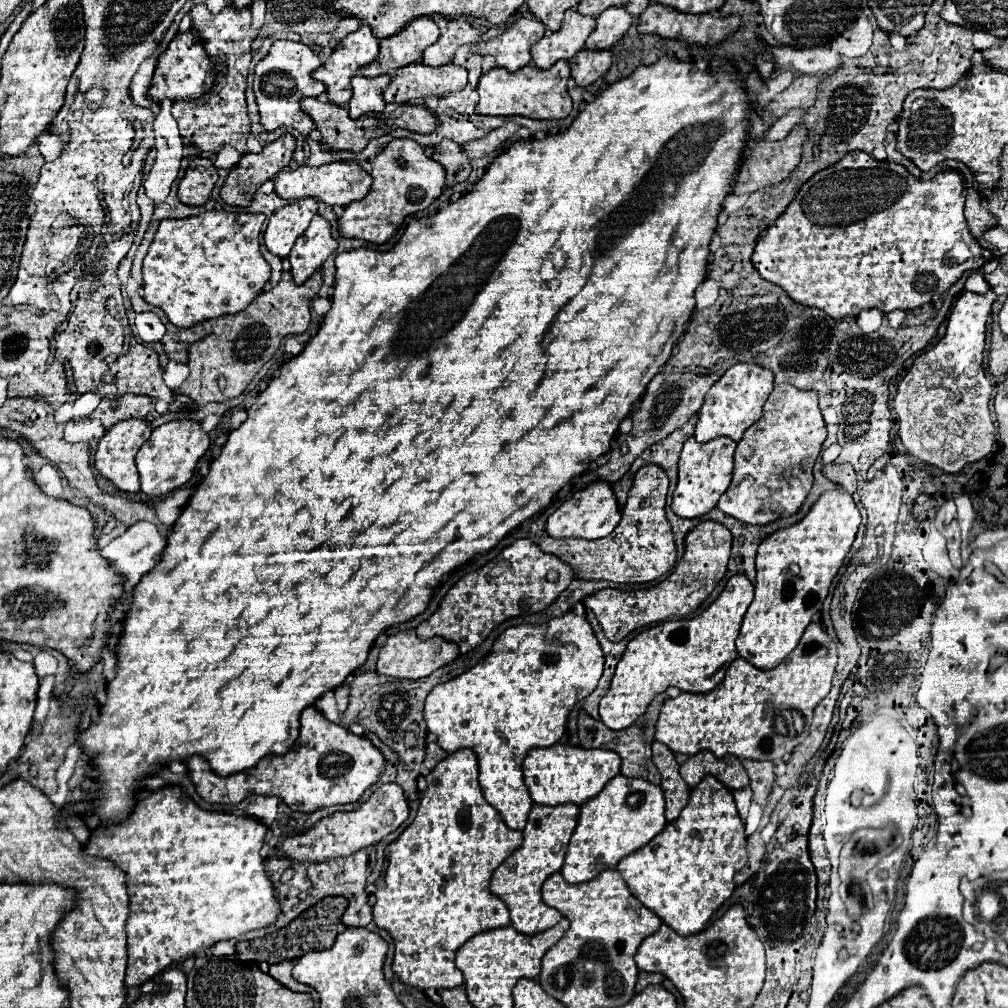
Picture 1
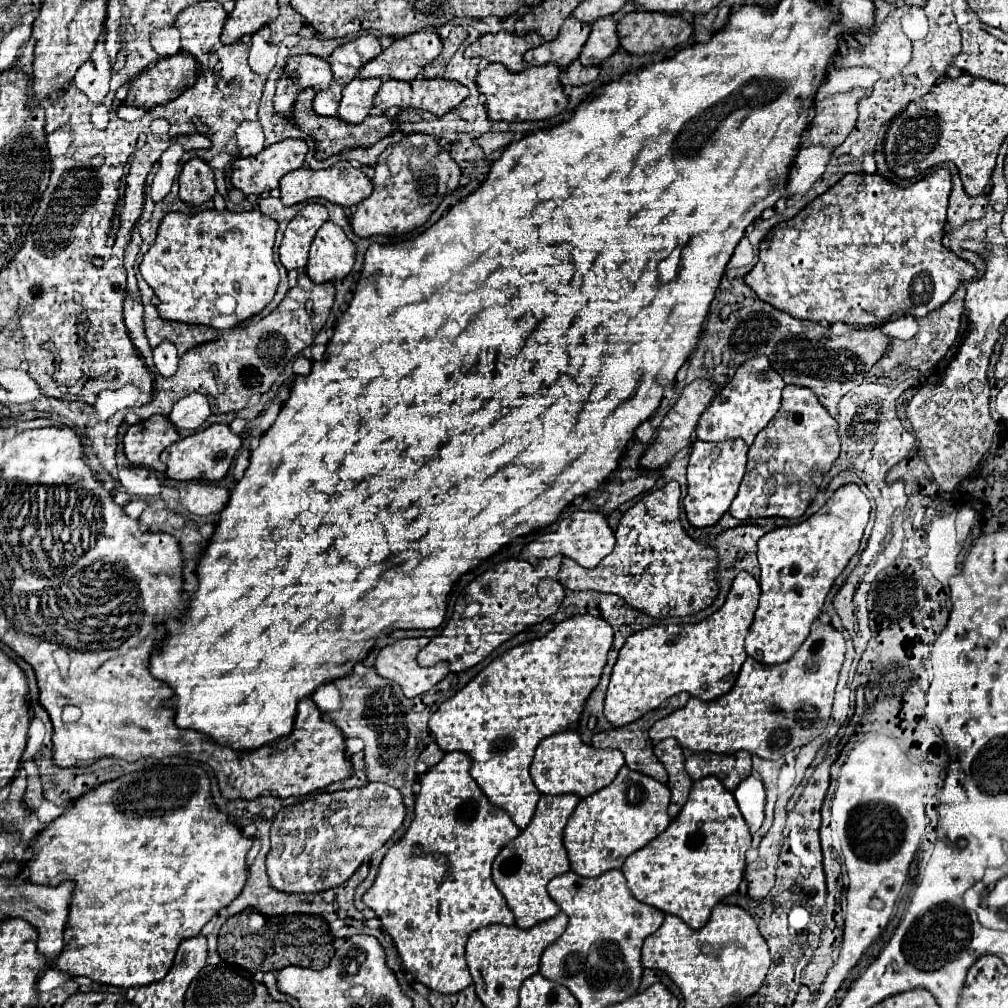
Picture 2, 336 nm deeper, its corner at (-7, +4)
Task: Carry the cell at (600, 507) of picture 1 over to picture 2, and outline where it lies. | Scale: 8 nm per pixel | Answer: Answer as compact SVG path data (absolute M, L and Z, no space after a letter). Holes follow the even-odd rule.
M572 512L568 518L560 520L558 530L552 534L544 534L542 538L530 542L528 546L524 546L522 550L522 558L536 564L536 560L540 558L552 558L556 554L568 556L574 562L578 562L584 568L594 568L600 564L600 560L604 556L608 556L614 550L614 532L606 522L606 516L600 512Z

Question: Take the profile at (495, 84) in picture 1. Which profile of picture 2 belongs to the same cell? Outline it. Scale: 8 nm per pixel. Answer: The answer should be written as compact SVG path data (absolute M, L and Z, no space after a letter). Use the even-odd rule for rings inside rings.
M488 64L478 72L476 84L486 96L486 110L490 120L546 120L560 114L568 106L568 98L558 80L560 68L556 64L526 66L522 72L508 72L502 64Z

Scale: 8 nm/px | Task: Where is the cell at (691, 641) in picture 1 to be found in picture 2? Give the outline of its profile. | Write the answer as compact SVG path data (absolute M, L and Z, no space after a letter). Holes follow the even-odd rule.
M740 572L732 582L724 606L712 616L696 624L654 624L632 634L618 654L606 692L604 716L612 726L626 726L638 720L678 692L688 692L700 700L714 700L726 694L746 660L744 636L758 608L758 598L760 584L752 574Z

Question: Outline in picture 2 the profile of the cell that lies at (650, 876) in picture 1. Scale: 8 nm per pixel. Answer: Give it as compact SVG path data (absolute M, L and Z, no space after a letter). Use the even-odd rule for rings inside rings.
M706 776L694 782L688 802L684 804L682 812L670 822L670 826L660 836L656 836L656 840L652 840L650 844L646 844L644 848L636 850L632 856L626 858L622 872L636 900L650 904L666 914L674 914L682 918L690 928L700 930L708 922L712 908L724 896L738 890L744 878L744 868L746 868L744 854L750 848L750 842L752 836L748 824L744 824L742 812L738 810L732 792L728 792L716 776Z

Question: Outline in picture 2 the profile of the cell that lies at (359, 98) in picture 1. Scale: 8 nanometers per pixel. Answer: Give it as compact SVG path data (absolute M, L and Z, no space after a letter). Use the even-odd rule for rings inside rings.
M354 78L342 92L338 118L350 124L362 122L370 114L380 84L380 78Z

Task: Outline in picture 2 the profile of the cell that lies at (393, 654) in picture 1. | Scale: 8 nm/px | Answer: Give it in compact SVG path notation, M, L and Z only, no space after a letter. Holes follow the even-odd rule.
M402 638L390 646L384 646L376 658L376 672L382 678L396 682L408 698L428 692L450 672L444 662L428 668L418 664L418 652L428 642L430 638Z

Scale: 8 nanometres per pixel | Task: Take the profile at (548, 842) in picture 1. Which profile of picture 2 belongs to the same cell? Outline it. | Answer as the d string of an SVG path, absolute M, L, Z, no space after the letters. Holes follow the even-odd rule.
M562 794L562 796L540 796L536 814L526 830L520 832L518 838L508 842L502 852L496 856L492 864L492 880L496 888L504 894L508 908L516 916L516 926L520 928L532 928L538 922L554 918L560 908L558 904L548 896L546 884L558 876L570 870L570 860L566 856L566 848L562 844L562 834L568 824L568 818L572 816L578 796Z

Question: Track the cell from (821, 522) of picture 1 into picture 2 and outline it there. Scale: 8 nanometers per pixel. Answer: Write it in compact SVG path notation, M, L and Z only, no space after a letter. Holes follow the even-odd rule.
M846 484L846 486L840 486L830 496L830 500L804 522L776 528L758 540L758 562L762 570L762 576L760 576L762 596L760 596L760 604L754 614L750 632L746 636L746 654L750 658L754 658L760 664L768 664L768 666L782 664L788 658L792 658L792 654L802 646L802 642L810 634L812 622L822 612L824 598L830 592L834 580L842 574L848 560L858 552L864 528L868 524L868 516L870 516L870 500L864 496L864 492L856 484Z

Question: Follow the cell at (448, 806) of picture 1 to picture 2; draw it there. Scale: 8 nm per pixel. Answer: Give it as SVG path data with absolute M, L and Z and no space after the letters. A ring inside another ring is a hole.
M448 752L436 766L432 766L416 796L416 812L406 834L386 852L372 888L364 894L364 904L370 906L382 920L384 930L392 936L404 968L416 976L418 982L442 994L454 994L472 984L466 966L464 946L470 932L490 924L514 924L514 914L506 906L504 896L492 882L490 868L498 852L514 840L520 830L510 820L508 812L494 806L470 776L472 758L464 752Z

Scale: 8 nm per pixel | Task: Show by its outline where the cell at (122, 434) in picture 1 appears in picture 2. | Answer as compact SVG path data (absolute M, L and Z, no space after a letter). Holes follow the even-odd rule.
M152 416L128 428L124 436L124 454L134 466L164 472L166 466L160 462L160 452L178 438L174 424L166 416Z

